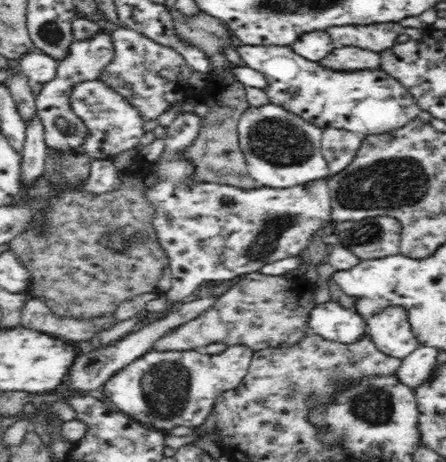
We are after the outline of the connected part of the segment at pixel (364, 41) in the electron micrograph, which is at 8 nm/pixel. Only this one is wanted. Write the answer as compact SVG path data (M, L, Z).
M372 24L372 26L334 26L328 30L328 34L332 36L332 40L340 46L358 46L364 50L374 50L374 52L382 52L390 46L396 44L396 38L404 32L404 28L400 24Z

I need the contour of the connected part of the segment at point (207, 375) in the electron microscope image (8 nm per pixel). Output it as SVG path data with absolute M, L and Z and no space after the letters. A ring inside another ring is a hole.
M244 345L227 346L220 354L150 349L144 356L124 365L98 394L107 402L114 402L125 415L146 427L162 432L175 426L197 428L213 411L220 394L242 383L252 357L253 350Z

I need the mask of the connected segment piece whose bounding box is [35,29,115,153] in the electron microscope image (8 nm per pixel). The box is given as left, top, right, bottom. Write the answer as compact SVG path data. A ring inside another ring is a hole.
M102 29L98 31L92 38L84 40L77 40L70 44L70 50L64 60L58 60L58 66L56 66L56 78L50 80L50 82L44 83L43 87L35 100L35 106L37 107L37 116L40 117L40 121L44 126L45 144L48 149L56 149L56 151L70 152L78 151L78 146L82 146L84 138L88 136L88 129L82 126L82 119L72 113L72 107L70 107L70 90L74 85L84 81L91 81L97 79L100 73L103 73L106 65L111 63L111 58L114 54L114 46L112 45L112 38L108 30ZM57 118L66 118L68 123L72 123L76 127L76 134L74 136L67 136L61 128L56 124Z

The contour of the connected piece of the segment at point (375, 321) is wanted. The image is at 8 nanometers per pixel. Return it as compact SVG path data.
M386 306L378 314L367 317L366 324L367 334L377 349L392 358L406 358L420 345L401 306Z

